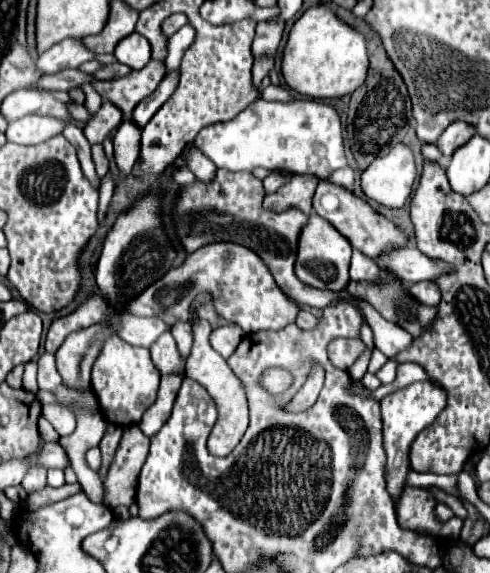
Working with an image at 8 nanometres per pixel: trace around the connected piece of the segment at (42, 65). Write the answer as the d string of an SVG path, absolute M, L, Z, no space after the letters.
M66 38L58 42L56 46L52 46L50 50L46 50L44 54L40 54L36 60L36 66L44 74L50 74L50 72L66 70L66 68L78 68L80 64L88 60L98 60L98 62L108 64L108 62L114 62L114 56L94 54L86 50L86 46L82 46L82 38Z

